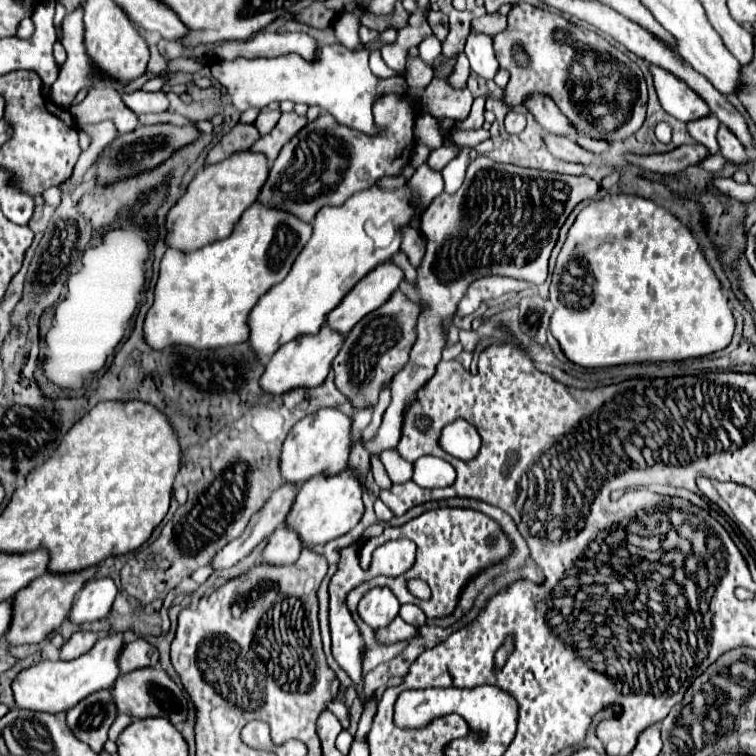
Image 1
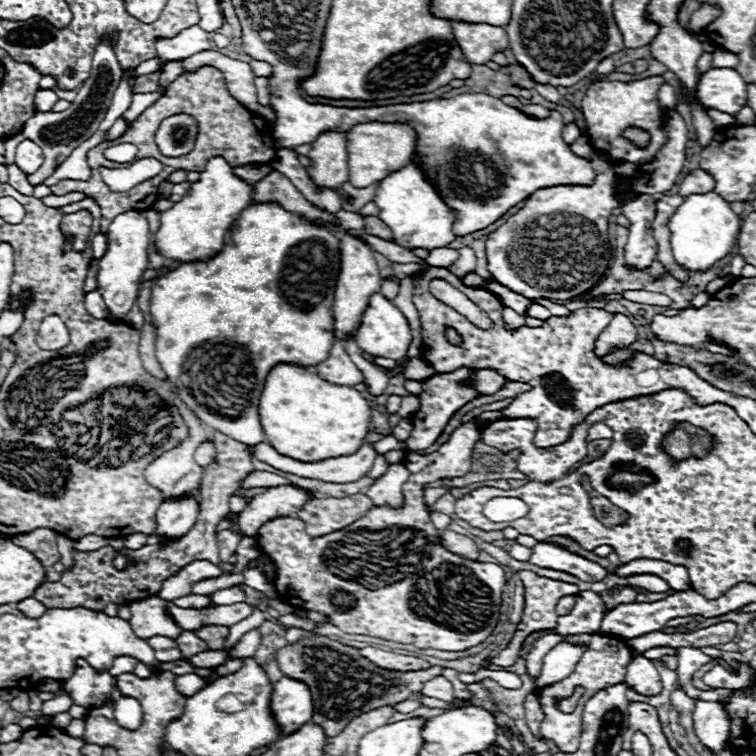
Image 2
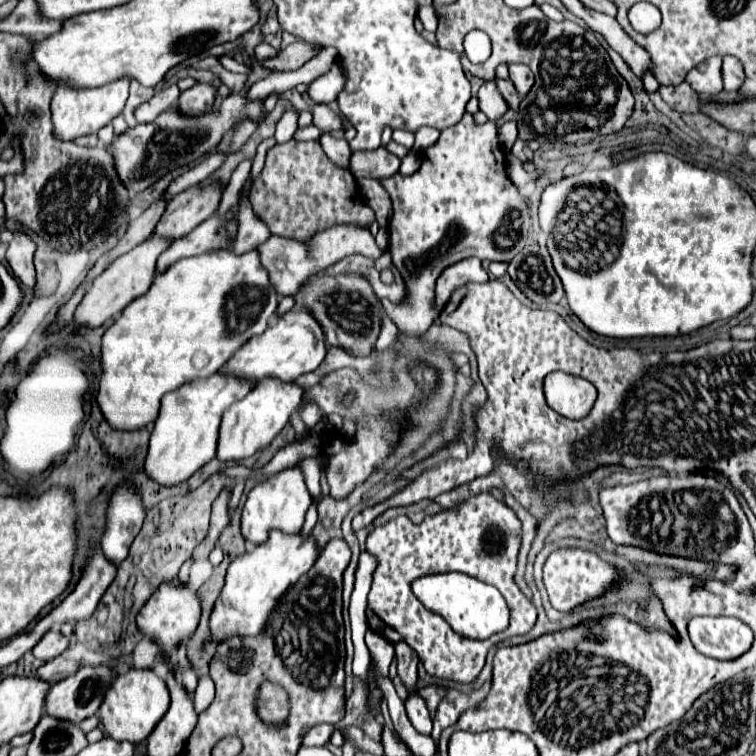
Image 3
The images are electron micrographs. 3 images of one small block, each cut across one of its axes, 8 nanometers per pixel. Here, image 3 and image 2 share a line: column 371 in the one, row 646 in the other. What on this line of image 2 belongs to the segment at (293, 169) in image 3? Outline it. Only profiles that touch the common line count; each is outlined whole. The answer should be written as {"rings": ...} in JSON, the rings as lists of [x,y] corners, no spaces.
{"rings":[[[202,626],[200,630],[194,630],[194,634],[198,638],[202,638],[210,650],[224,648],[228,632],[230,632],[230,628],[226,628],[226,626]]]}

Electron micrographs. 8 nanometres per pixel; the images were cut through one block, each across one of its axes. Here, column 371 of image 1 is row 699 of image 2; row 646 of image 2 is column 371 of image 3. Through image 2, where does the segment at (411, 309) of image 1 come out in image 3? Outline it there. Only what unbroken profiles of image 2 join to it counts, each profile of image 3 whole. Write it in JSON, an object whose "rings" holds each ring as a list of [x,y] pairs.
{"rings":[[[340,274],[336,276],[318,276],[318,280],[310,280],[310,286],[302,288],[296,296],[298,306],[310,308],[322,330],[326,332],[328,346],[338,346],[352,356],[368,356],[374,350],[374,344],[380,334],[380,302],[372,290],[372,284],[360,274]]]}

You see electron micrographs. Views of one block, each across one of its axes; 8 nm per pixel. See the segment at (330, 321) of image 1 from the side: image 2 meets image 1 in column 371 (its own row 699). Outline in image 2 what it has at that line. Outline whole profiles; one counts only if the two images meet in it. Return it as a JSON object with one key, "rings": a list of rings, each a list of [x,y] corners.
{"rings":[[[282,676],[274,684],[272,712],[278,724],[284,728],[284,734],[292,734],[312,718],[314,702],[310,688],[300,680]]]}

